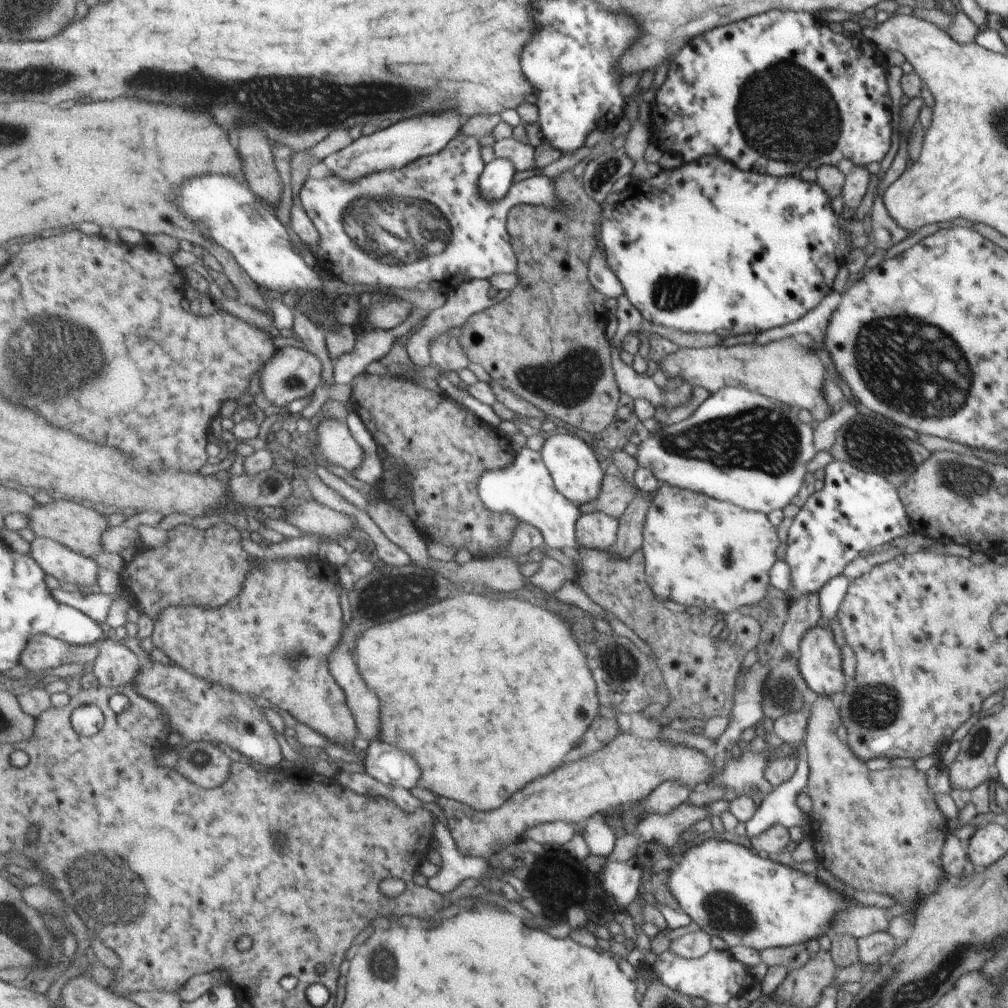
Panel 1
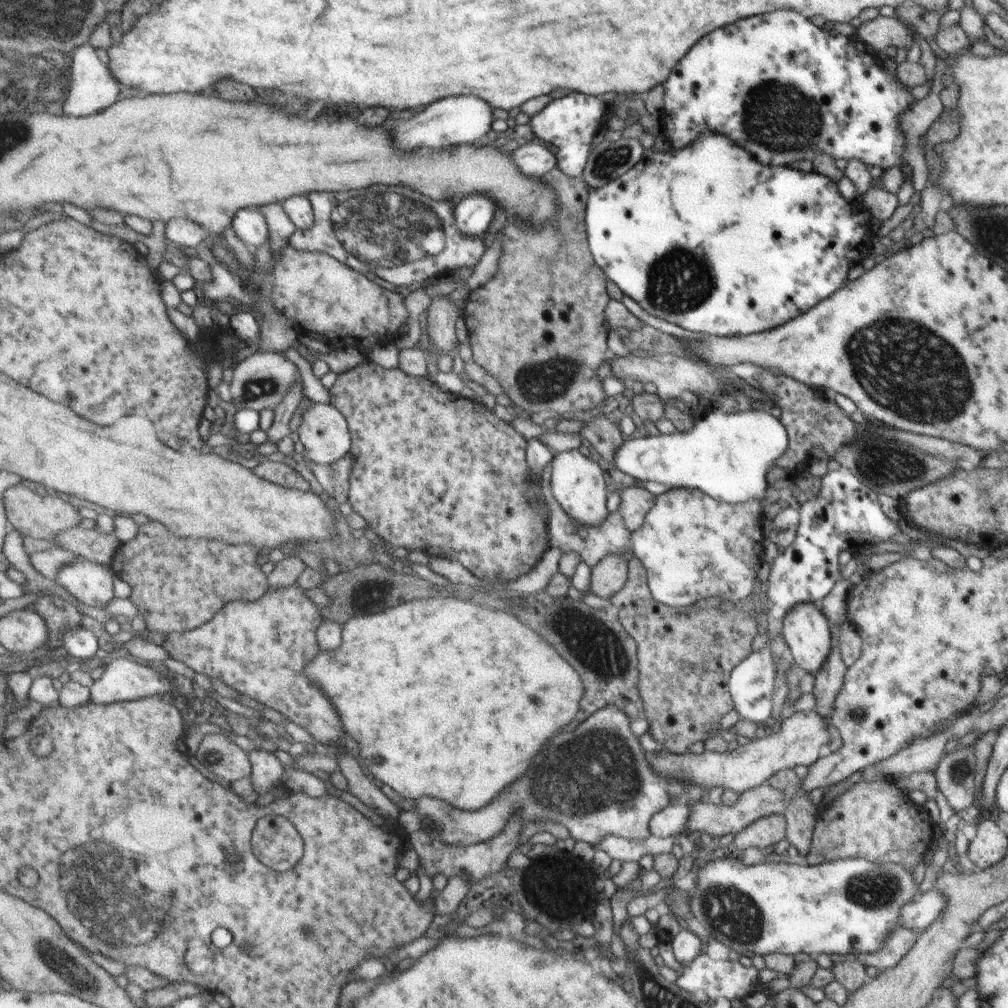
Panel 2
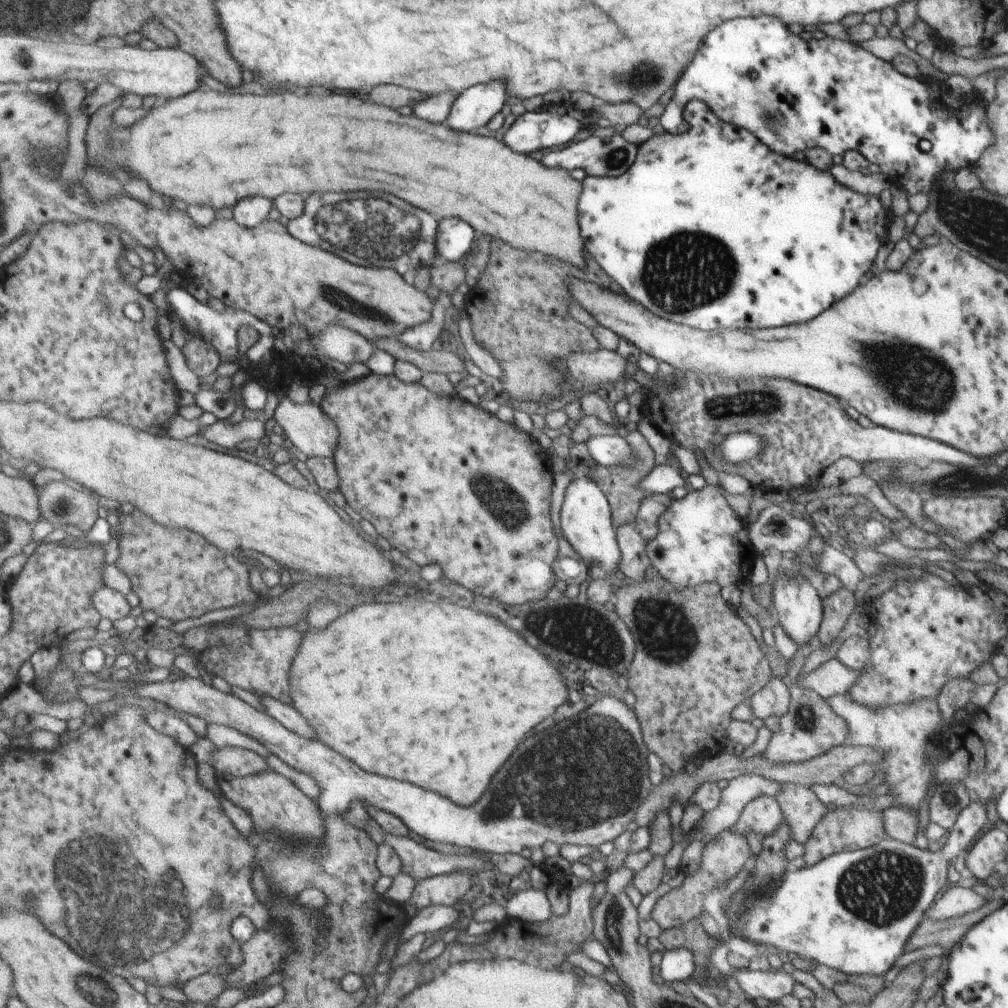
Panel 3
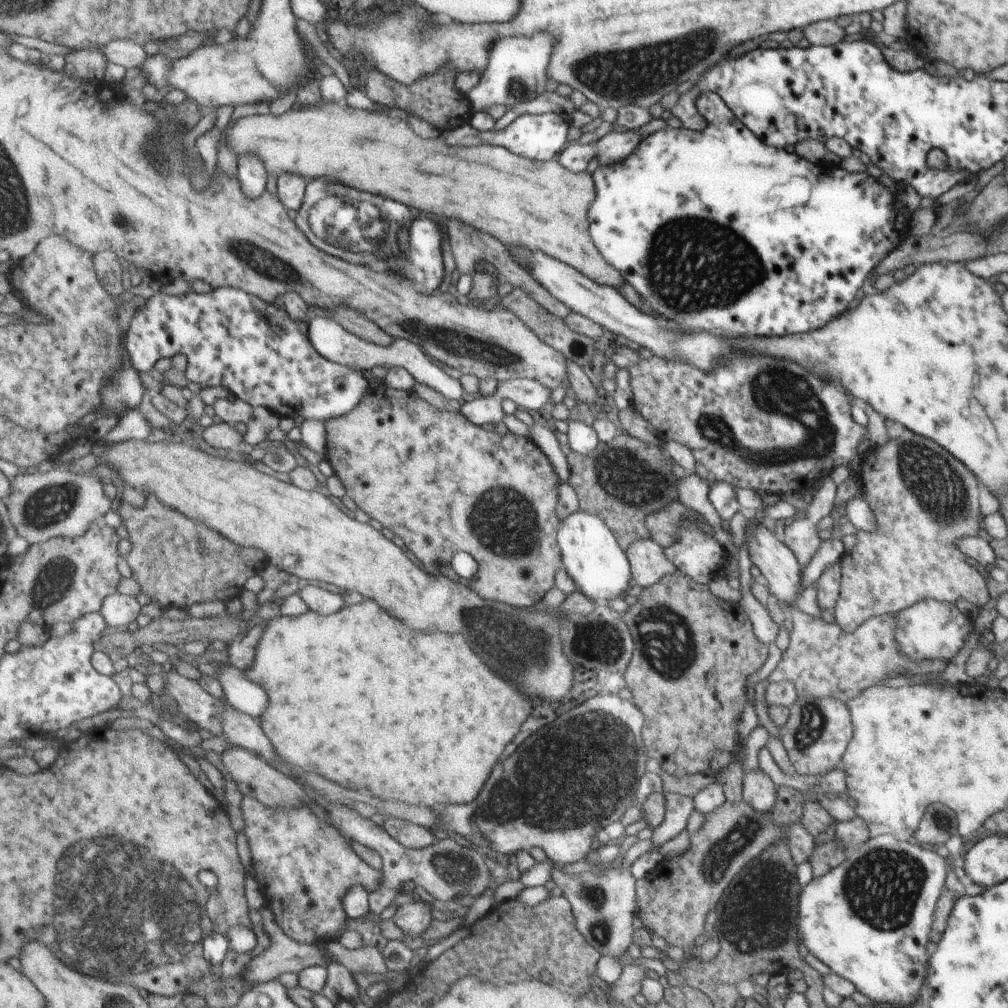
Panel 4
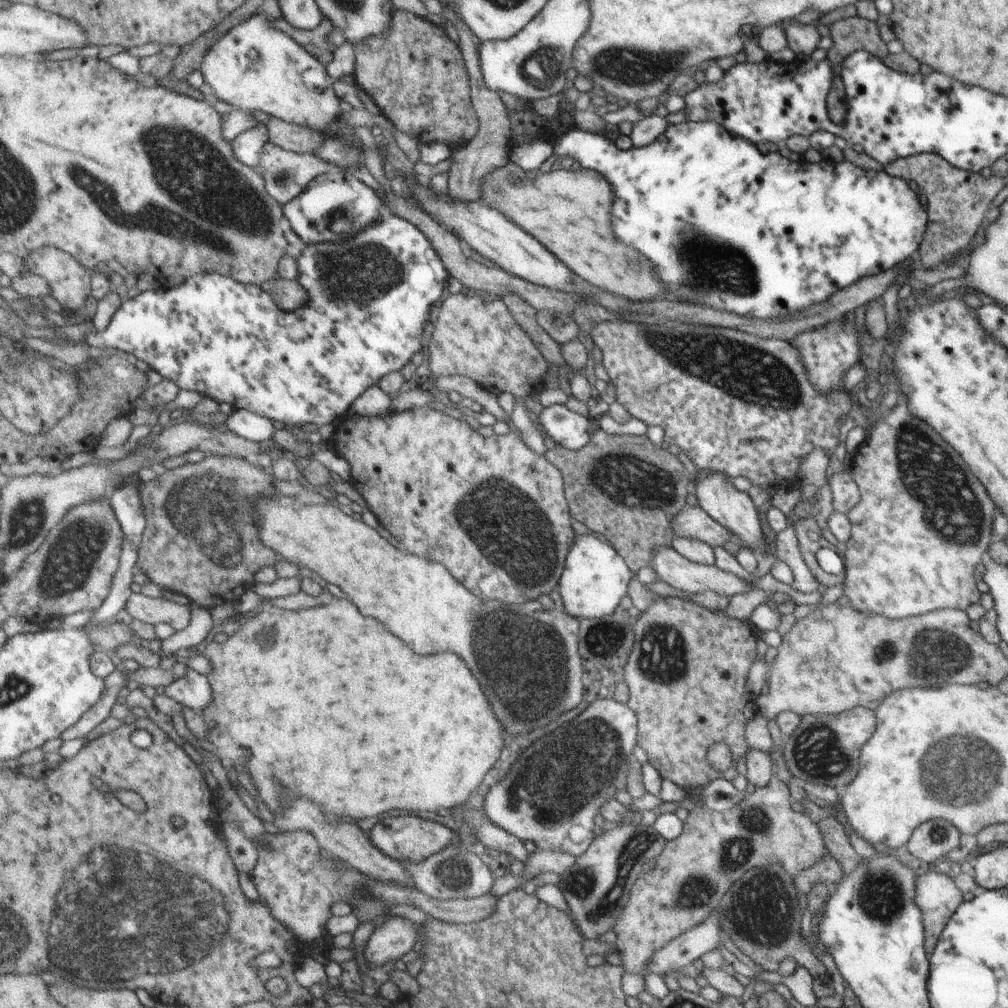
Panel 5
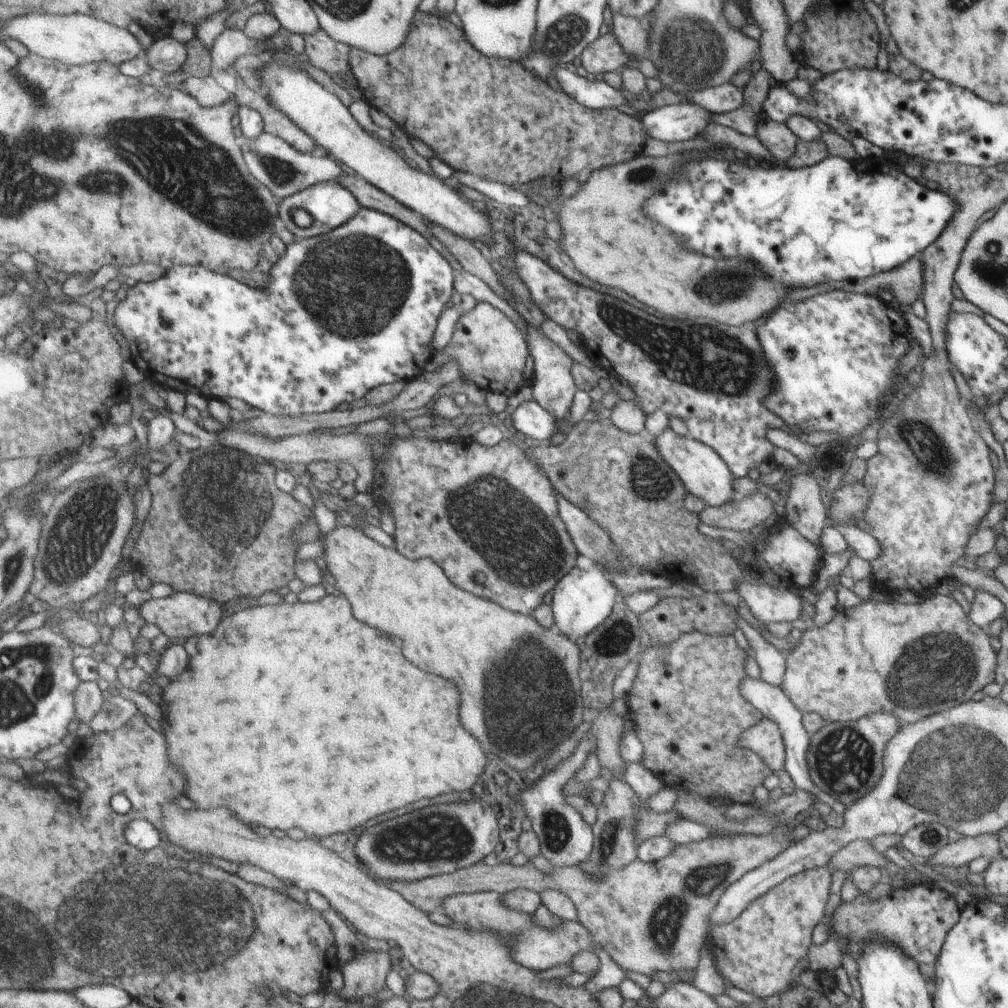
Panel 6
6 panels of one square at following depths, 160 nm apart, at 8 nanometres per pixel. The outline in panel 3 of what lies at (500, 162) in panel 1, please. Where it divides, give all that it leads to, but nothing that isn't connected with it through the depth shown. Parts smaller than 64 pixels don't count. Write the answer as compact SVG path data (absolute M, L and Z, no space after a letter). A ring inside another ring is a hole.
M442 218L436 232L436 250L441 261L455 261L470 256L478 232L476 228L458 218Z

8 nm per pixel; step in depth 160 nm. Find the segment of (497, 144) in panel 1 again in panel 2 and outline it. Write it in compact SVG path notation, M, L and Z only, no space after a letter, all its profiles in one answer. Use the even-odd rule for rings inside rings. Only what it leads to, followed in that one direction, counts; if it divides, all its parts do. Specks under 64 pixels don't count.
M521 142L519 148L510 152L512 161L527 176L542 178L556 167L556 156L538 142Z

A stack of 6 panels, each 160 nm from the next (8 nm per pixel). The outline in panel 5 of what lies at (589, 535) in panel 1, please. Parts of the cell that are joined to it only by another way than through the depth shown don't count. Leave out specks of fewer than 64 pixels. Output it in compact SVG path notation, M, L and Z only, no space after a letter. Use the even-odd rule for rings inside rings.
M658 548L654 552L654 559L648 566L665 584L687 592L713 590L729 600L733 594L753 589L747 580L731 572L721 571L714 564L702 565L691 562L674 549Z

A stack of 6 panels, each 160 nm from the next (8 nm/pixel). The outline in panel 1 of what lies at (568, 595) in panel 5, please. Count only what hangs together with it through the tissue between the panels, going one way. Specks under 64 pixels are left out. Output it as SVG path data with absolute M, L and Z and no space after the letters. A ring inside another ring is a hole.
M555 433L544 440L539 450L543 464L549 471L553 486L559 494L562 494L570 503L585 505L594 501L601 488L601 468L591 452L591 448L569 434Z

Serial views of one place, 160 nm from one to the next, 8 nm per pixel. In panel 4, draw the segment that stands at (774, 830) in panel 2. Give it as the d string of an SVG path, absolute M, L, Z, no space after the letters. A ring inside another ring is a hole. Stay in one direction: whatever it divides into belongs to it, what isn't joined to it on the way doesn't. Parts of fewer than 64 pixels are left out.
M749 771L742 780L742 799L759 812L770 812L776 799L776 787L767 773Z

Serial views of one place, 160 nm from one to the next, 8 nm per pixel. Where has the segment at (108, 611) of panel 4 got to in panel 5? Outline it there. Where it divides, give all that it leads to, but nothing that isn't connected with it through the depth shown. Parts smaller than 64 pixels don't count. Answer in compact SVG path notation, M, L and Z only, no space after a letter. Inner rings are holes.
M132 593L125 610L129 612L128 618L147 622L151 625L165 622L175 632L185 630L191 622L191 608L173 600L143 596L141 593Z

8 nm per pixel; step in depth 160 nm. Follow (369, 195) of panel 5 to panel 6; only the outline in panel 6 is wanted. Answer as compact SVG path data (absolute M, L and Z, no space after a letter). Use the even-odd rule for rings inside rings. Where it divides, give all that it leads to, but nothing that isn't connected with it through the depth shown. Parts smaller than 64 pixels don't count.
M321 181L320 183L311 185L309 188L295 193L290 197L285 197L280 203L279 224L285 226L291 233L294 234L296 240L310 239L311 237L318 237L324 235L329 231L334 231L335 228L340 227L344 222L353 218L357 212L360 211L360 202L347 190L339 185L337 182ZM293 208L305 208L313 216L313 226L308 229L299 228L291 216Z

